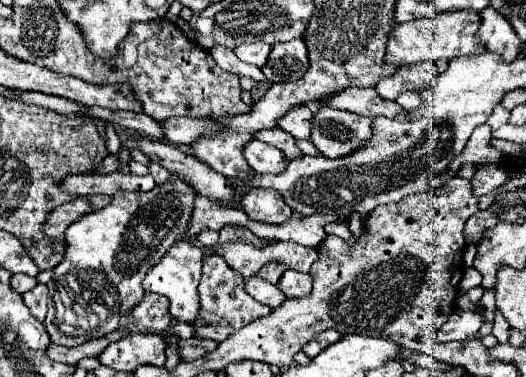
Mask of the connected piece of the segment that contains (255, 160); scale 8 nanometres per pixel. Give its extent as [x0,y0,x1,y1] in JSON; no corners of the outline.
[243,139,285,173]

